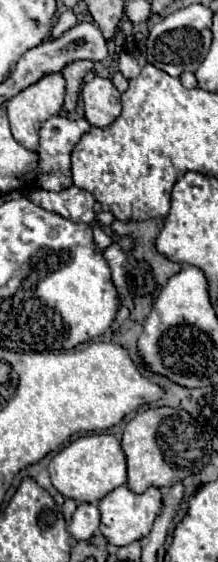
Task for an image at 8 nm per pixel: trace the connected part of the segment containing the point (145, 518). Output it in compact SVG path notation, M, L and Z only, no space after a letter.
M118 486L112 490L106 498L100 500L100 532L106 536L106 540L114 546L126 546L134 540L140 540L150 534L150 528L154 524L154 516L158 514L158 508L162 508L162 494L160 488L150 486L142 494L134 494L128 486Z

